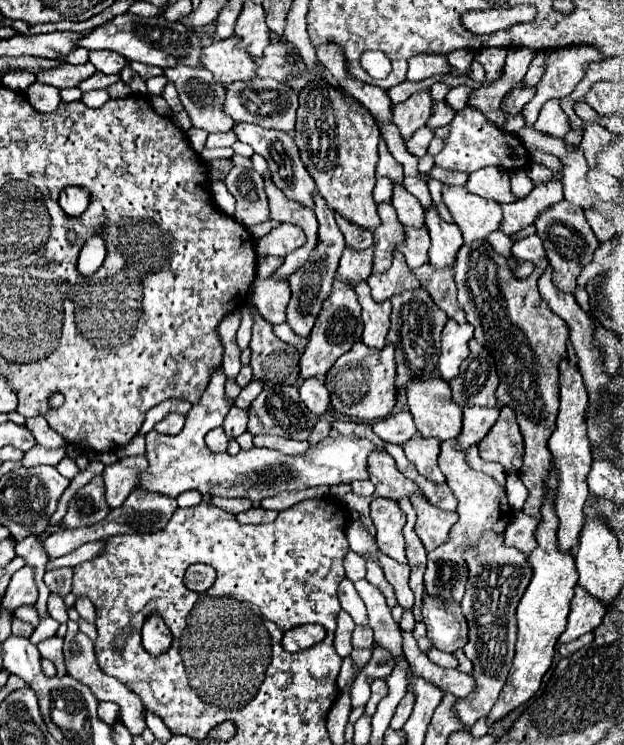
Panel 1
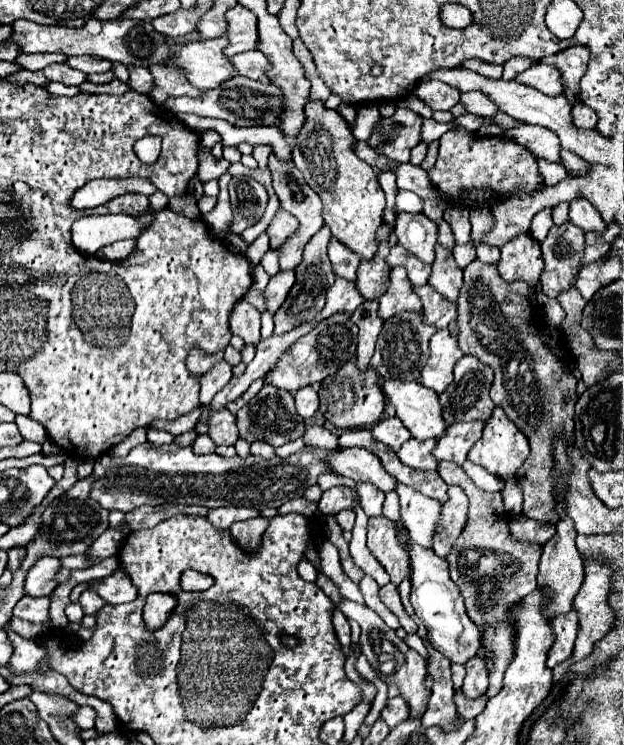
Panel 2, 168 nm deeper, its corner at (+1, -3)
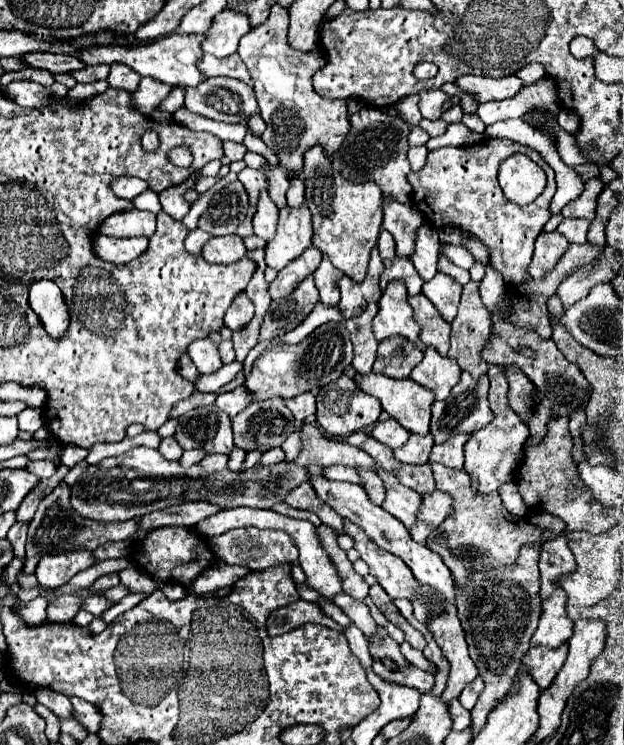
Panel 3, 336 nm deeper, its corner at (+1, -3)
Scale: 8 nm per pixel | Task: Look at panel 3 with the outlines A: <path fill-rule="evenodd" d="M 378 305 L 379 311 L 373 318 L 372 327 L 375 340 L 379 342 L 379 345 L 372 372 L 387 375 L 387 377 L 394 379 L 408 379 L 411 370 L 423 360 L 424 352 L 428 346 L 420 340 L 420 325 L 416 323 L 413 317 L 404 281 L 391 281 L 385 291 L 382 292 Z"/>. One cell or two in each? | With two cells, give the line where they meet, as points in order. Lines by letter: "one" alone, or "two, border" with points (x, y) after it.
A: two, border (379, 342), (392, 335), (397, 335), (406, 338), (423, 352)

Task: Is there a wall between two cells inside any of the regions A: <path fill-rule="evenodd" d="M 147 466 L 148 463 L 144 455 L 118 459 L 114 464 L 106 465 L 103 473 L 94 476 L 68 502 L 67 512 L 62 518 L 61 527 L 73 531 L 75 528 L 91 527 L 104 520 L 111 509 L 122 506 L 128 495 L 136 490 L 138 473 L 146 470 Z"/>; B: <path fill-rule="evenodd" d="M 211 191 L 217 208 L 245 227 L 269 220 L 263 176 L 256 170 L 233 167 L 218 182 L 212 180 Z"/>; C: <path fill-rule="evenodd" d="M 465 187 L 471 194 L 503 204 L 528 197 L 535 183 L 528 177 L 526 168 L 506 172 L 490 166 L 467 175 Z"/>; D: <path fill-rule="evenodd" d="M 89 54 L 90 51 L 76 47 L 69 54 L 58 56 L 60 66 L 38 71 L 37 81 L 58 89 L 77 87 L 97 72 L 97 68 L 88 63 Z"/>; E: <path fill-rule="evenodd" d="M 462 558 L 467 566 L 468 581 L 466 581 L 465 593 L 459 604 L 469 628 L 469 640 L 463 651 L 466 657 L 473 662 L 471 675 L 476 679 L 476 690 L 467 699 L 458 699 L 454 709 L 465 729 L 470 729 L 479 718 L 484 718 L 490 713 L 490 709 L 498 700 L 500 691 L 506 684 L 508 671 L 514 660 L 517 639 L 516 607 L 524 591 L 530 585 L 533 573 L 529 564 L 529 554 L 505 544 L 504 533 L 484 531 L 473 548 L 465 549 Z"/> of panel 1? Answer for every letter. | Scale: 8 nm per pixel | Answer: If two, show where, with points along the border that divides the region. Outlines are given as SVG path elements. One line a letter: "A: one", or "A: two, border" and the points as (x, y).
A: two, border (103, 473), (104, 499), (110, 509)
B: two, border (222, 179), (226, 190), (235, 199), (233, 216)
C: two, border (509, 172), (509, 189), (515, 200)
D: two, border (87, 62), (77, 64), (70, 62), (60, 63)
E: one

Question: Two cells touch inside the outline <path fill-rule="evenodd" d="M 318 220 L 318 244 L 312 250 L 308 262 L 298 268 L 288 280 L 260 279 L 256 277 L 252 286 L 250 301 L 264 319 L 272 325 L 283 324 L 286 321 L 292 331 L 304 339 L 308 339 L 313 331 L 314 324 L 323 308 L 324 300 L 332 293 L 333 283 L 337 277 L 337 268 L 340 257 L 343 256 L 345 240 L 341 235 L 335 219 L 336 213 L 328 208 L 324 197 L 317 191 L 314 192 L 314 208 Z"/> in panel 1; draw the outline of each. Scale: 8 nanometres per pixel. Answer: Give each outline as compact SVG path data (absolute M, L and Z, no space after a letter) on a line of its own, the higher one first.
M317 191L314 192L314 208L316 219L318 220L318 244L312 250L308 262L298 268L290 278L288 278L291 288L291 297L285 312L285 321L292 331L304 339L308 339L313 331L314 324L323 308L324 300L332 293L333 283L337 277L337 268L340 257L343 256L345 240L341 235L335 219L336 213L328 208L324 197Z
M254 279L250 301L270 324L283 324L290 297L289 280Z

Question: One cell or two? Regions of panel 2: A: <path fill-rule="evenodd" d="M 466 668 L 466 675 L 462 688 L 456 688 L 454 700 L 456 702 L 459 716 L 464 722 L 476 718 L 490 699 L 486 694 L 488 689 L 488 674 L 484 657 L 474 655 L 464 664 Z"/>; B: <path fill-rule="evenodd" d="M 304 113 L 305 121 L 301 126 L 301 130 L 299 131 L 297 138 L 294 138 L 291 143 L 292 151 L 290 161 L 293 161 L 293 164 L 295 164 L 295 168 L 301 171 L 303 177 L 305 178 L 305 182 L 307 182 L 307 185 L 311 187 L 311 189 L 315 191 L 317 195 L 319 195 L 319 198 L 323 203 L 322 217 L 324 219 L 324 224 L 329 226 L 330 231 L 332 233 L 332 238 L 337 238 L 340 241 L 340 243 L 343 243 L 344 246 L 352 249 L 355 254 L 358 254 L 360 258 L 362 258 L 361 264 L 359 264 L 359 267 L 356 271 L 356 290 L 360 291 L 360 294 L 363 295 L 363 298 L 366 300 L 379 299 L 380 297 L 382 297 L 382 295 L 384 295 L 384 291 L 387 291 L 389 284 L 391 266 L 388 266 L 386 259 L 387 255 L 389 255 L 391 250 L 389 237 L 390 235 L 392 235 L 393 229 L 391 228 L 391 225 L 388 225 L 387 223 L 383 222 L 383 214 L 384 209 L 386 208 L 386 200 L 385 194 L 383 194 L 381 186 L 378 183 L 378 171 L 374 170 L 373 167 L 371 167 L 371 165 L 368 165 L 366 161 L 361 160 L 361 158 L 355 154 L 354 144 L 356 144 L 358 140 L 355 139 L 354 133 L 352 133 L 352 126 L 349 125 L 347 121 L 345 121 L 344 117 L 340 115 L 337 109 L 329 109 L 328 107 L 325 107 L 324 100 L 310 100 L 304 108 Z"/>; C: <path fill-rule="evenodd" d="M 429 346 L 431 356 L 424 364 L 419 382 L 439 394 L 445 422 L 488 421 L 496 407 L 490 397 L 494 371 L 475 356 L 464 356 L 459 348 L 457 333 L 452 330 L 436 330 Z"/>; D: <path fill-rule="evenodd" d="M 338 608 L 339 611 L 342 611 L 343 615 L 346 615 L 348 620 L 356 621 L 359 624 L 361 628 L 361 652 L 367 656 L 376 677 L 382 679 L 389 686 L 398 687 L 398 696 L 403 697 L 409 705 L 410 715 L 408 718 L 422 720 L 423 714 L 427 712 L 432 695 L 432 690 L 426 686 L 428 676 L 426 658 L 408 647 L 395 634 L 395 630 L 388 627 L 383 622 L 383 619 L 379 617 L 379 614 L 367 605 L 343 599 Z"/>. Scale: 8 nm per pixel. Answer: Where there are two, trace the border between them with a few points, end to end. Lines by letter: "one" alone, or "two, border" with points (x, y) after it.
A: two, border (462, 688), (462, 692), (470, 698), (476, 697), (483, 692), (485, 693)
B: two, border (383, 223), (375, 233), (377, 241), (376, 250), (370, 258), (362, 260)
C: two, border (464, 356), (454, 366), (453, 380), (440, 394)
D: one

